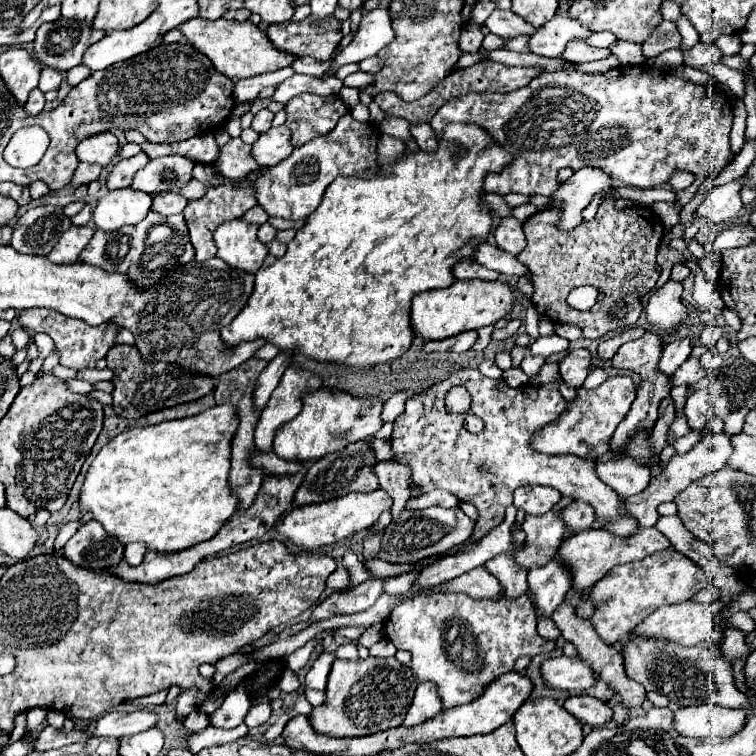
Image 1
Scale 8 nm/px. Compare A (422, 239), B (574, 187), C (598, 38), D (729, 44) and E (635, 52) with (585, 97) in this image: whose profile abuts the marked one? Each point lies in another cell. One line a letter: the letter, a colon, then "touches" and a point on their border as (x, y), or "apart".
A: touches (489, 137)
B: touches (600, 168)
C: apart
D: apart
E: touches (634, 65)

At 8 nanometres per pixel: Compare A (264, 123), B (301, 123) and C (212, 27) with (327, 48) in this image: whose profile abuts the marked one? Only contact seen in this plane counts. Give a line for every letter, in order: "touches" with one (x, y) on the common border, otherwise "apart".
A: apart
B: apart
C: touches (277, 48)

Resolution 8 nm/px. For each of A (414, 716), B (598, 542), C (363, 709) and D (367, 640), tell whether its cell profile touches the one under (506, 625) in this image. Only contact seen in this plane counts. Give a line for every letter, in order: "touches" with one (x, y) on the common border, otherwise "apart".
A: touches (437, 689)
B: apart
C: touches (413, 673)
D: touches (383, 629)

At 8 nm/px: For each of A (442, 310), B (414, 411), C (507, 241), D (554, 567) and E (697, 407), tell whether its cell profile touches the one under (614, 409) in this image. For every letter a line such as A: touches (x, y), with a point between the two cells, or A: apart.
A: apart
B: touches (554, 454)
C: apart
D: apart
E: apart

